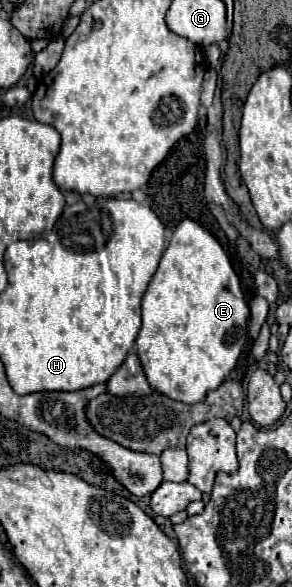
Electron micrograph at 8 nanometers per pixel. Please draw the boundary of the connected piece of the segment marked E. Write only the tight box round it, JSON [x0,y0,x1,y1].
[136,219,249,403]

